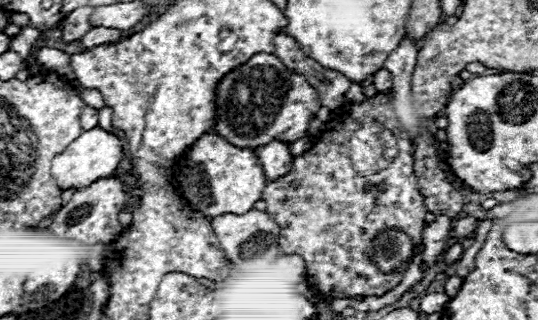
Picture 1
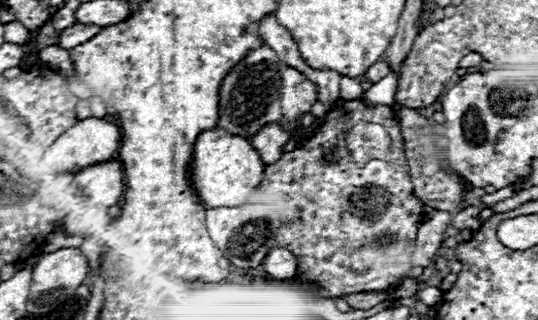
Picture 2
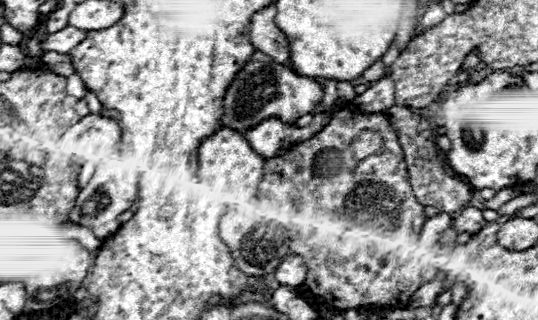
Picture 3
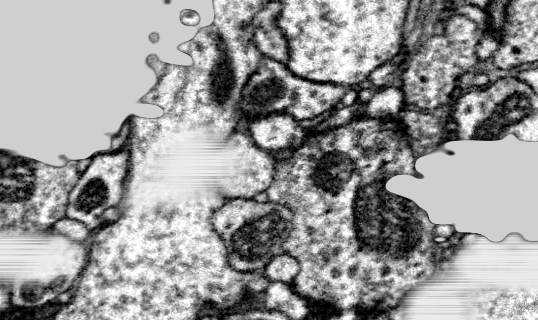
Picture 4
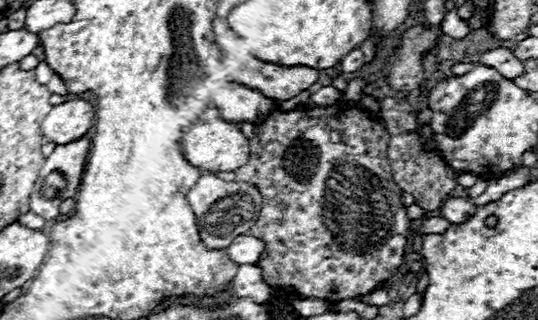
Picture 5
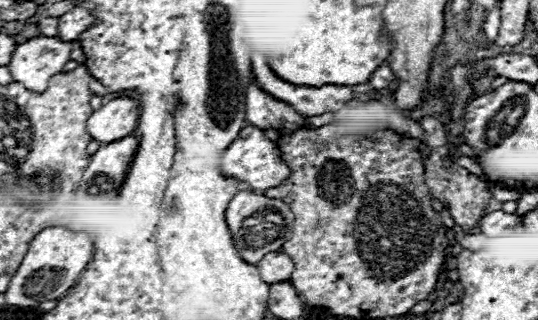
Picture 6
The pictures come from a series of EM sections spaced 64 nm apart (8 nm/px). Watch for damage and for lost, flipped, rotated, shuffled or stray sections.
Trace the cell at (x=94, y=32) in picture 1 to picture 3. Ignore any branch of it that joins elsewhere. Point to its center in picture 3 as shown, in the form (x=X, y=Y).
(x=61, y=43)

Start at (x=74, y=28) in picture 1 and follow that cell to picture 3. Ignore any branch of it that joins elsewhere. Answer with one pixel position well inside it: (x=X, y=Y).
(x=59, y=20)

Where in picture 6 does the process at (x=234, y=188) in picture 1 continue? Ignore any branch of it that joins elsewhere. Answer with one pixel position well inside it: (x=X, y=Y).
(x=253, y=159)

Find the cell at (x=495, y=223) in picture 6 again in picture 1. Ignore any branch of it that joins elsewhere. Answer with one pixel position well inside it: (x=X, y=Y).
(x=465, y=227)

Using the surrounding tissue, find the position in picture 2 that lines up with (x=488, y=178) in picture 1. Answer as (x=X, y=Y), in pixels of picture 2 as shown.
(x=482, y=172)

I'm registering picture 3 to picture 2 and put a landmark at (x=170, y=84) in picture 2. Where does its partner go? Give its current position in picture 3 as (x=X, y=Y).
(x=168, y=87)

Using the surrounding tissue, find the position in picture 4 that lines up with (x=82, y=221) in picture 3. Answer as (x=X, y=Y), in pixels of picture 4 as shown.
(x=74, y=218)

